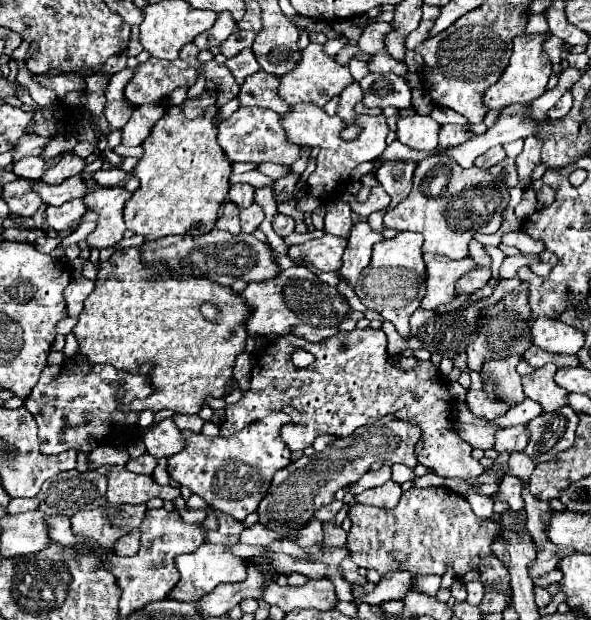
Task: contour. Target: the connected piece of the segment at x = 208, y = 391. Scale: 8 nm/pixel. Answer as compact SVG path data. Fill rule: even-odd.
M115 248L107 262L101 262L101 270L115 268L115 272L101 272L95 280L95 290L87 296L85 308L77 318L73 334L79 342L79 352L87 356L91 366L95 364L111 364L119 370L139 370L141 364L153 364L147 378L151 382L153 394L143 400L135 400L129 404L119 402L119 410L173 410L177 414L199 414L203 402L207 398L221 398L225 394L225 384L233 378L231 368L235 358L245 350L245 318L247 306L245 302L233 294L229 288L215 284L207 278L171 278L163 266L145 266L139 260L139 248ZM153 274L163 274L163 280L153 280ZM203 302L213 302L219 306L221 316L217 322L209 322L201 316L199 306Z

